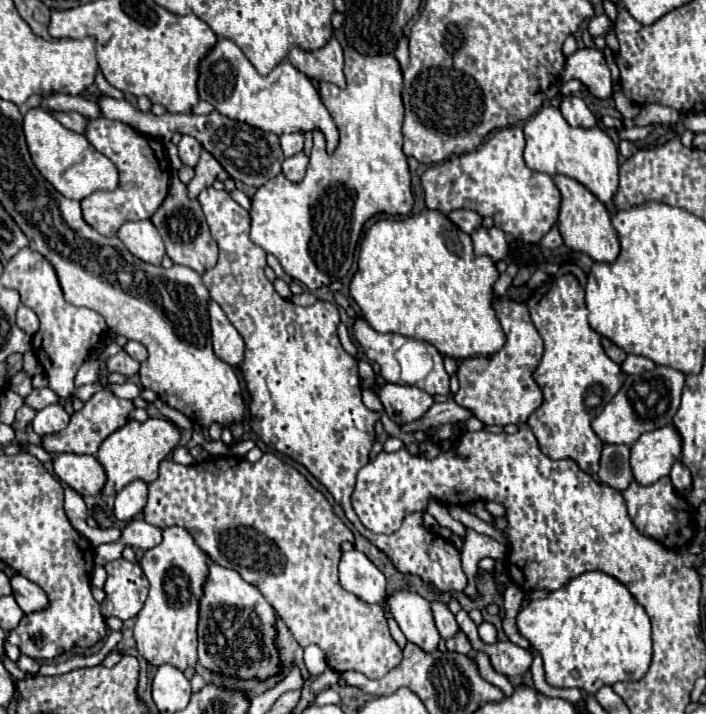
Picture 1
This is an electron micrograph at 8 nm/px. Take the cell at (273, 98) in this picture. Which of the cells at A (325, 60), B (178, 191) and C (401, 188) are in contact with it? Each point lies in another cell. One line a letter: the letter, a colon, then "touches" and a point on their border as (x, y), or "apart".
A: touches (297, 68)
B: apart
C: touches (332, 120)

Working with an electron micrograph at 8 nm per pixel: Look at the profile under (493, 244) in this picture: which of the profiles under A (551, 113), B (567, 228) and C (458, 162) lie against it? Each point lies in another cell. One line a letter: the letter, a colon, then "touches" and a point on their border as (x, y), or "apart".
A: apart
B: apart
C: touches (501, 229)

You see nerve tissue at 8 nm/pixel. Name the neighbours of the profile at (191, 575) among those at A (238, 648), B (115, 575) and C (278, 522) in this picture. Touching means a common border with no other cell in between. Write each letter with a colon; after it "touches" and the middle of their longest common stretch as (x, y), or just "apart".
A: touches (198, 609)
B: touches (148, 587)
C: touches (192, 538)

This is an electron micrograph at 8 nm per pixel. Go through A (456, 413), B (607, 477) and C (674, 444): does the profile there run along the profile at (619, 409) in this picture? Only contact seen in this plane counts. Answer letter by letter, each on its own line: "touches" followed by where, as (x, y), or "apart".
A: apart
B: touches (617, 444)
C: touches (648, 431)

